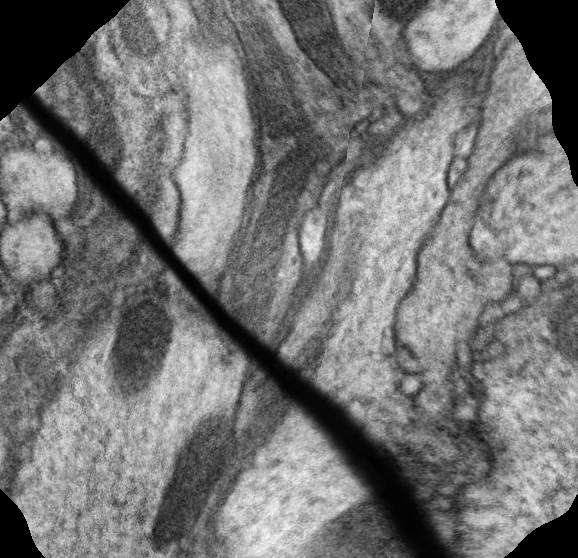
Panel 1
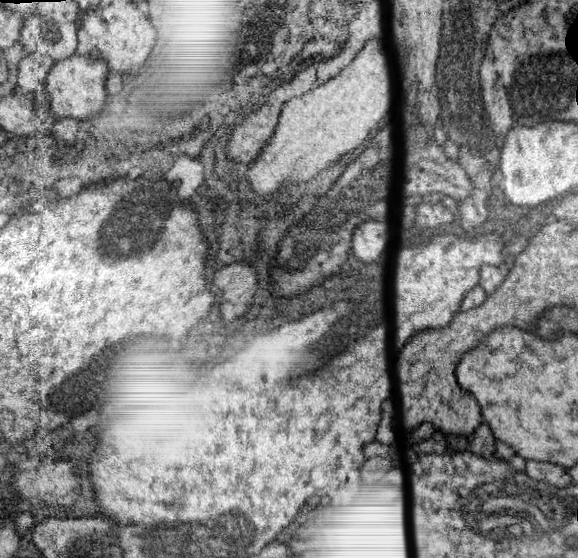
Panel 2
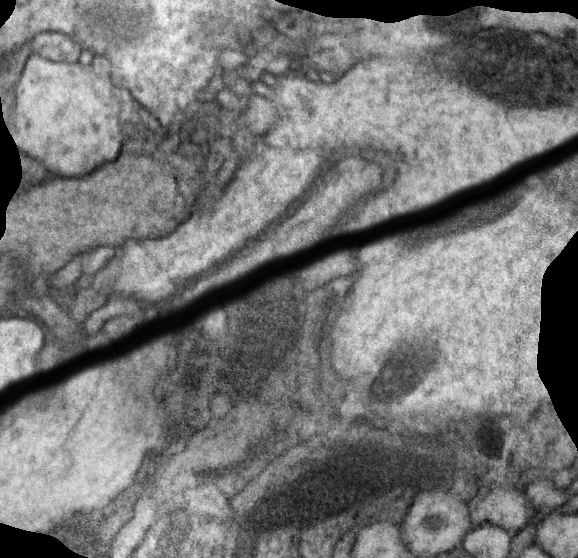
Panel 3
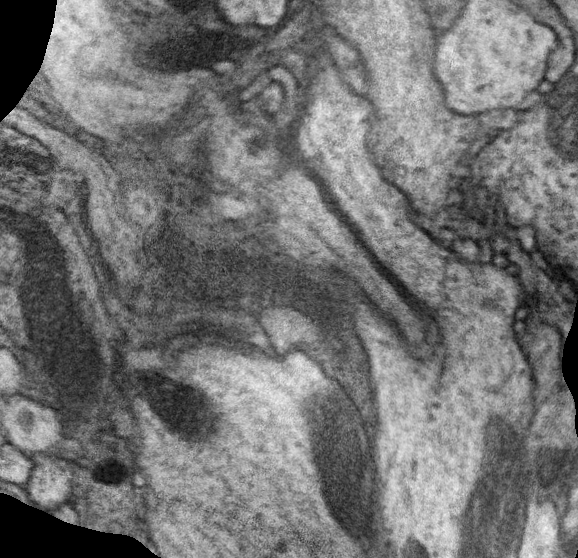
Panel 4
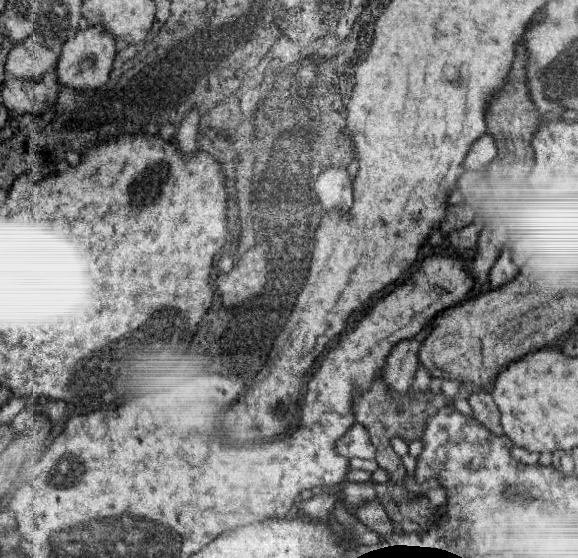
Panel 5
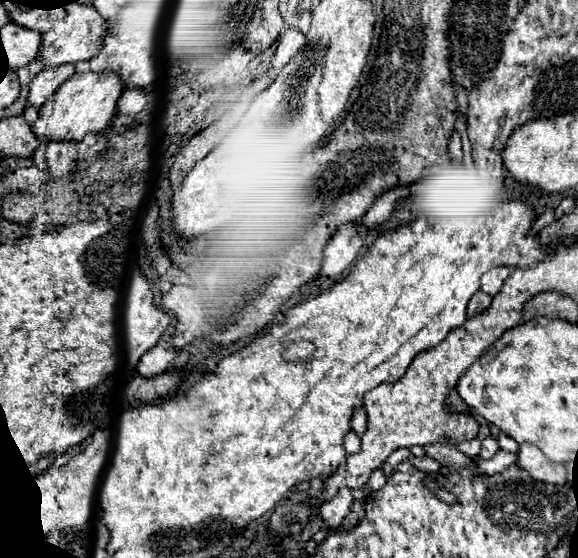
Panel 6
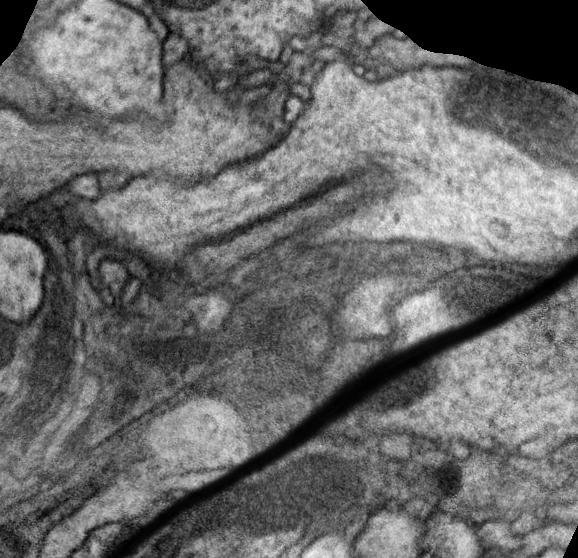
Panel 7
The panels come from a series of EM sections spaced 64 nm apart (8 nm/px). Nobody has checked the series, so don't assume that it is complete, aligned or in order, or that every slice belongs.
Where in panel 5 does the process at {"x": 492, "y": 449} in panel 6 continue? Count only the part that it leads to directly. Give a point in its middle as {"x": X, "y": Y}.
{"x": 485, "y": 409}

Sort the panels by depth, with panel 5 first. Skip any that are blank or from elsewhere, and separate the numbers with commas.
5, 3, 4, 7, 2, 1, 6

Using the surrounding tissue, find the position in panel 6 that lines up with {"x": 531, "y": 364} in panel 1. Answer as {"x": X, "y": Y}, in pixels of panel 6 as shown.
{"x": 446, "y": 492}

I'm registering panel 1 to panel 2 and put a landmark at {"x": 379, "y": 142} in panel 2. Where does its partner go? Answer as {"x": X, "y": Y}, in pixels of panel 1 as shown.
{"x": 266, "y": 147}

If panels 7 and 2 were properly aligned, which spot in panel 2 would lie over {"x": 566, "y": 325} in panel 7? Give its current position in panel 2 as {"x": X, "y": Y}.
{"x": 6, "y": 352}

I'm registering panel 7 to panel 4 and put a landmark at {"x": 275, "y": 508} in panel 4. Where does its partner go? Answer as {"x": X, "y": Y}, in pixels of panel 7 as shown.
{"x": 510, "y": 331}

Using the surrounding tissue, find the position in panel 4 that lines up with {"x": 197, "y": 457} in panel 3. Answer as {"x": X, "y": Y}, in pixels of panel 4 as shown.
{"x": 98, "y": 184}

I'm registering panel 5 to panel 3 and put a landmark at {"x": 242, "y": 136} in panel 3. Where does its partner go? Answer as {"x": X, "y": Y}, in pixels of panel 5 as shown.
{"x": 376, "y": 417}

